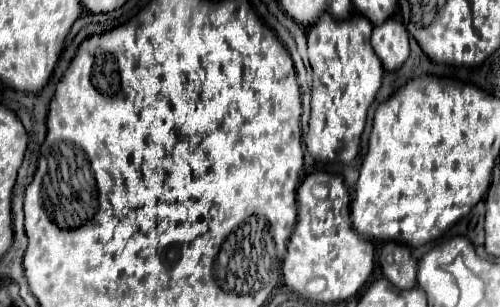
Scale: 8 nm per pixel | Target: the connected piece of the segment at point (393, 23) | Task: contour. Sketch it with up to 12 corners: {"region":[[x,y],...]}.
{"region":[[399,18],[375,26],[371,46],[385,70],[409,56],[409,34]]}

